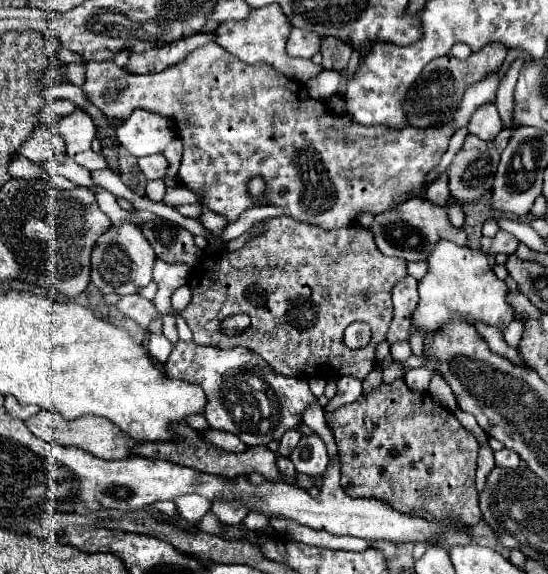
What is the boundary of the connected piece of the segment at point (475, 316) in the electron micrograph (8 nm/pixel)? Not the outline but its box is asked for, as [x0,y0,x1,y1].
[411,242,515,332]

